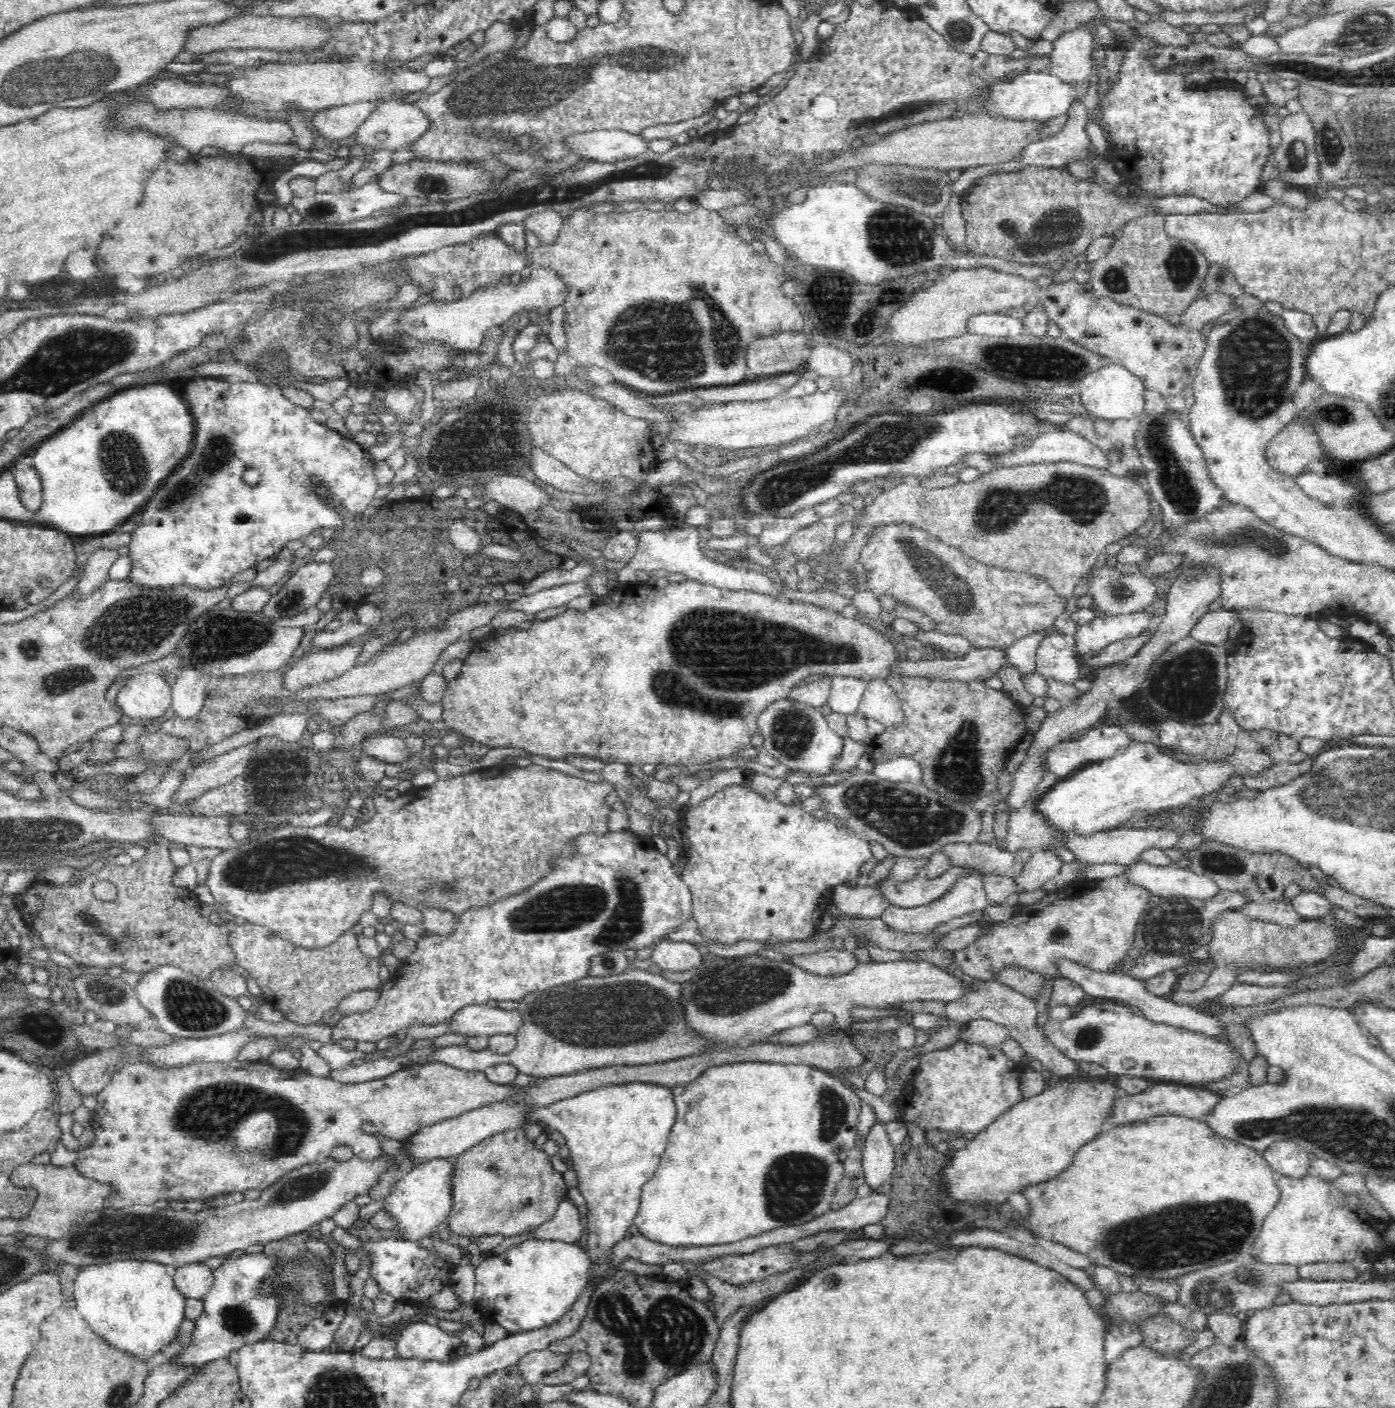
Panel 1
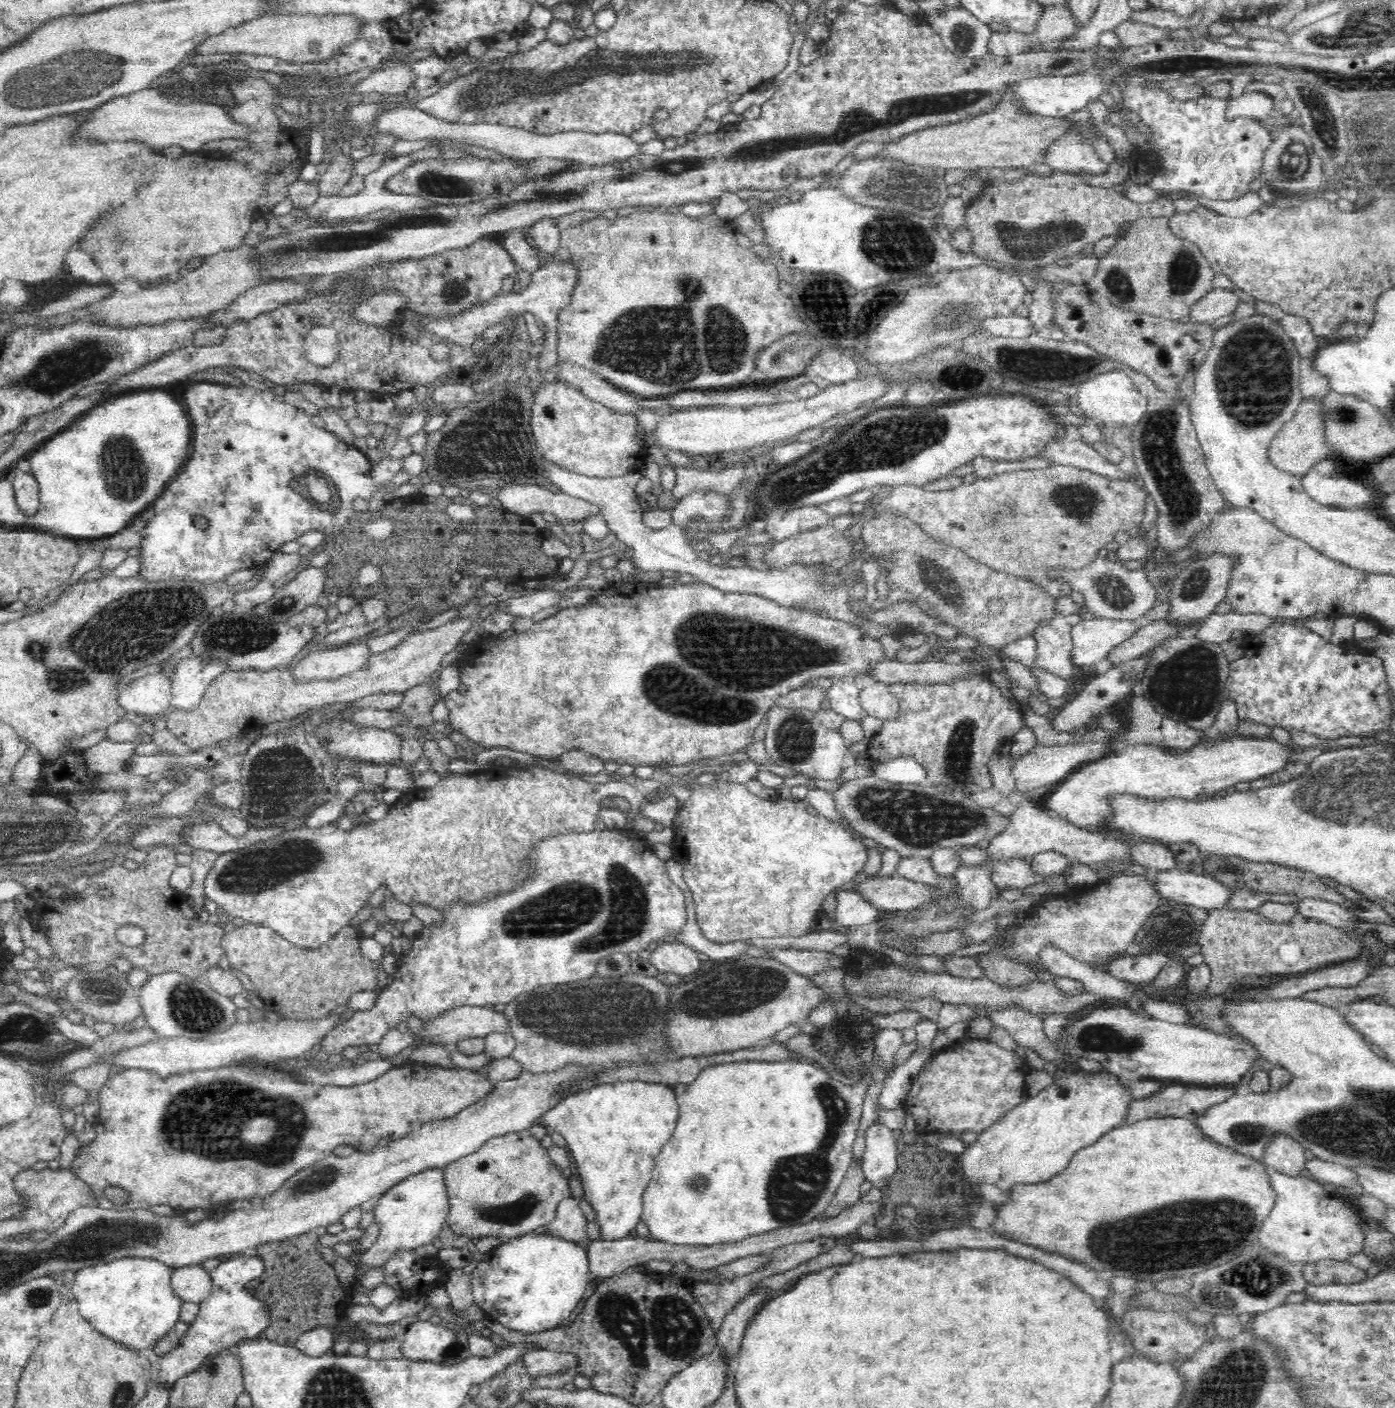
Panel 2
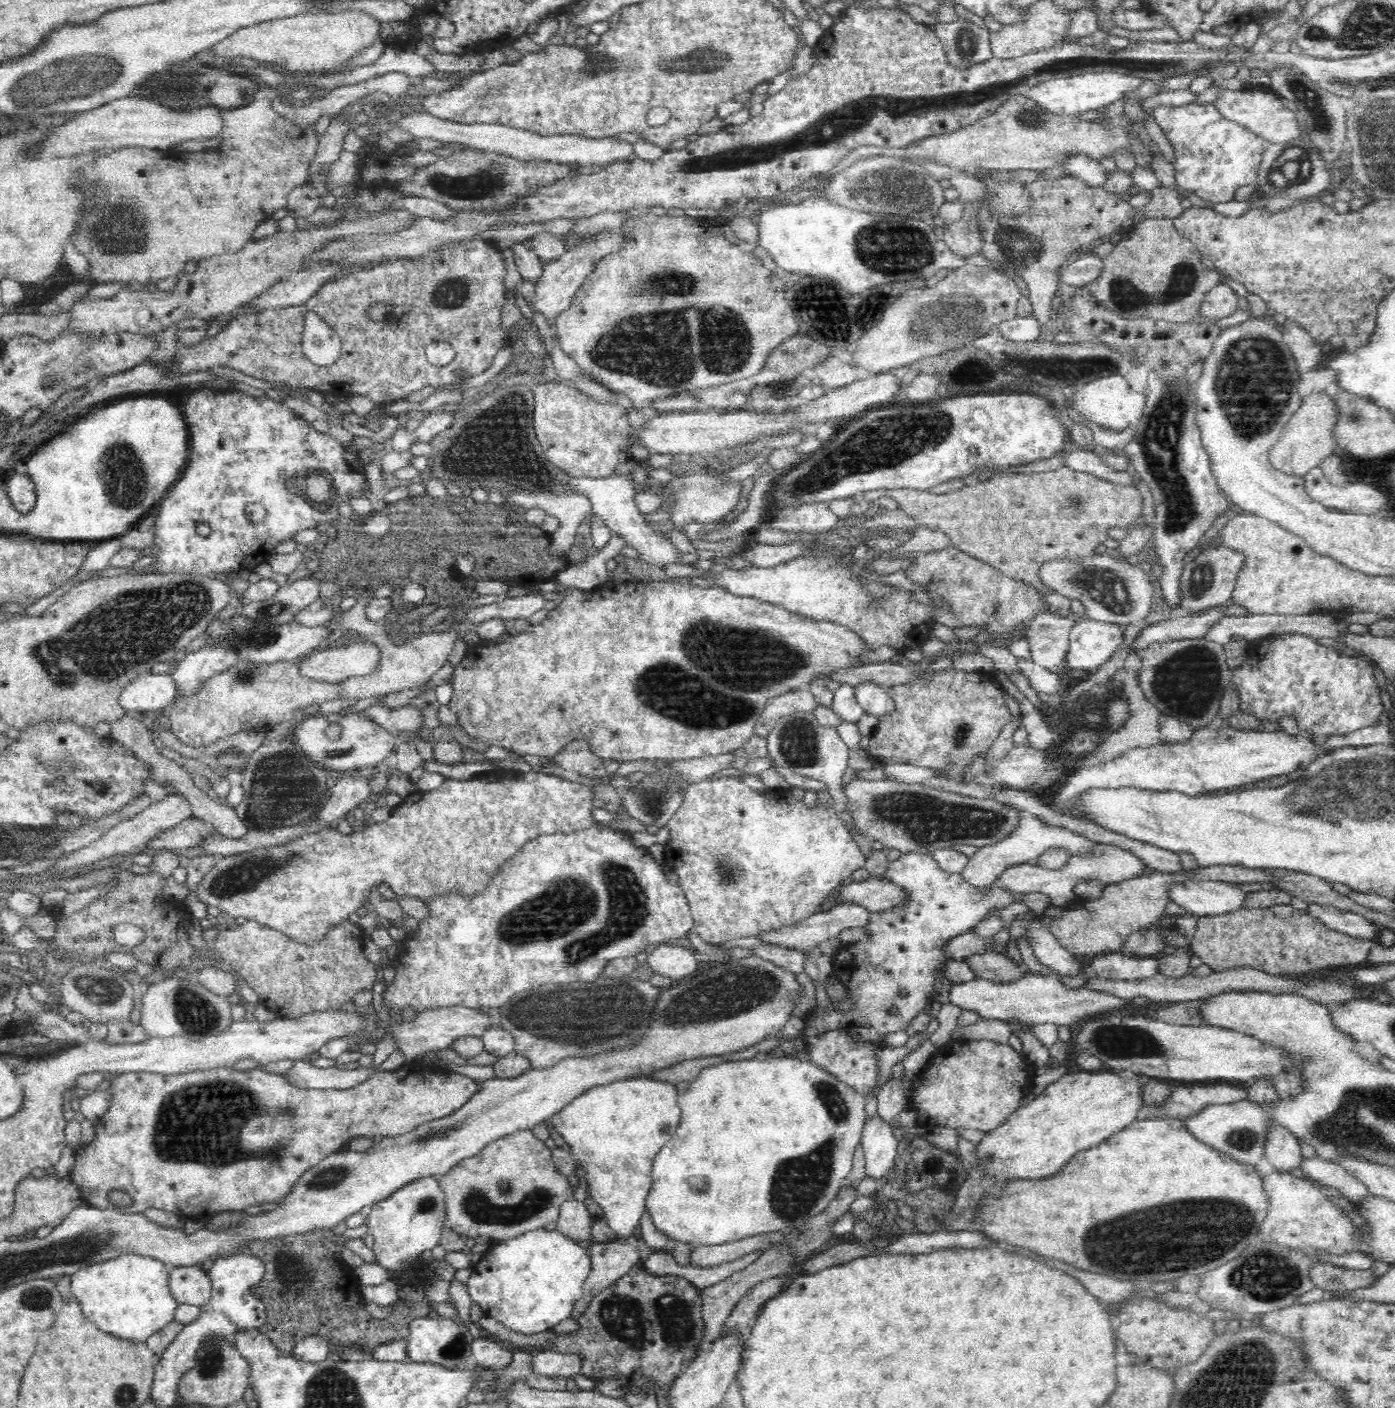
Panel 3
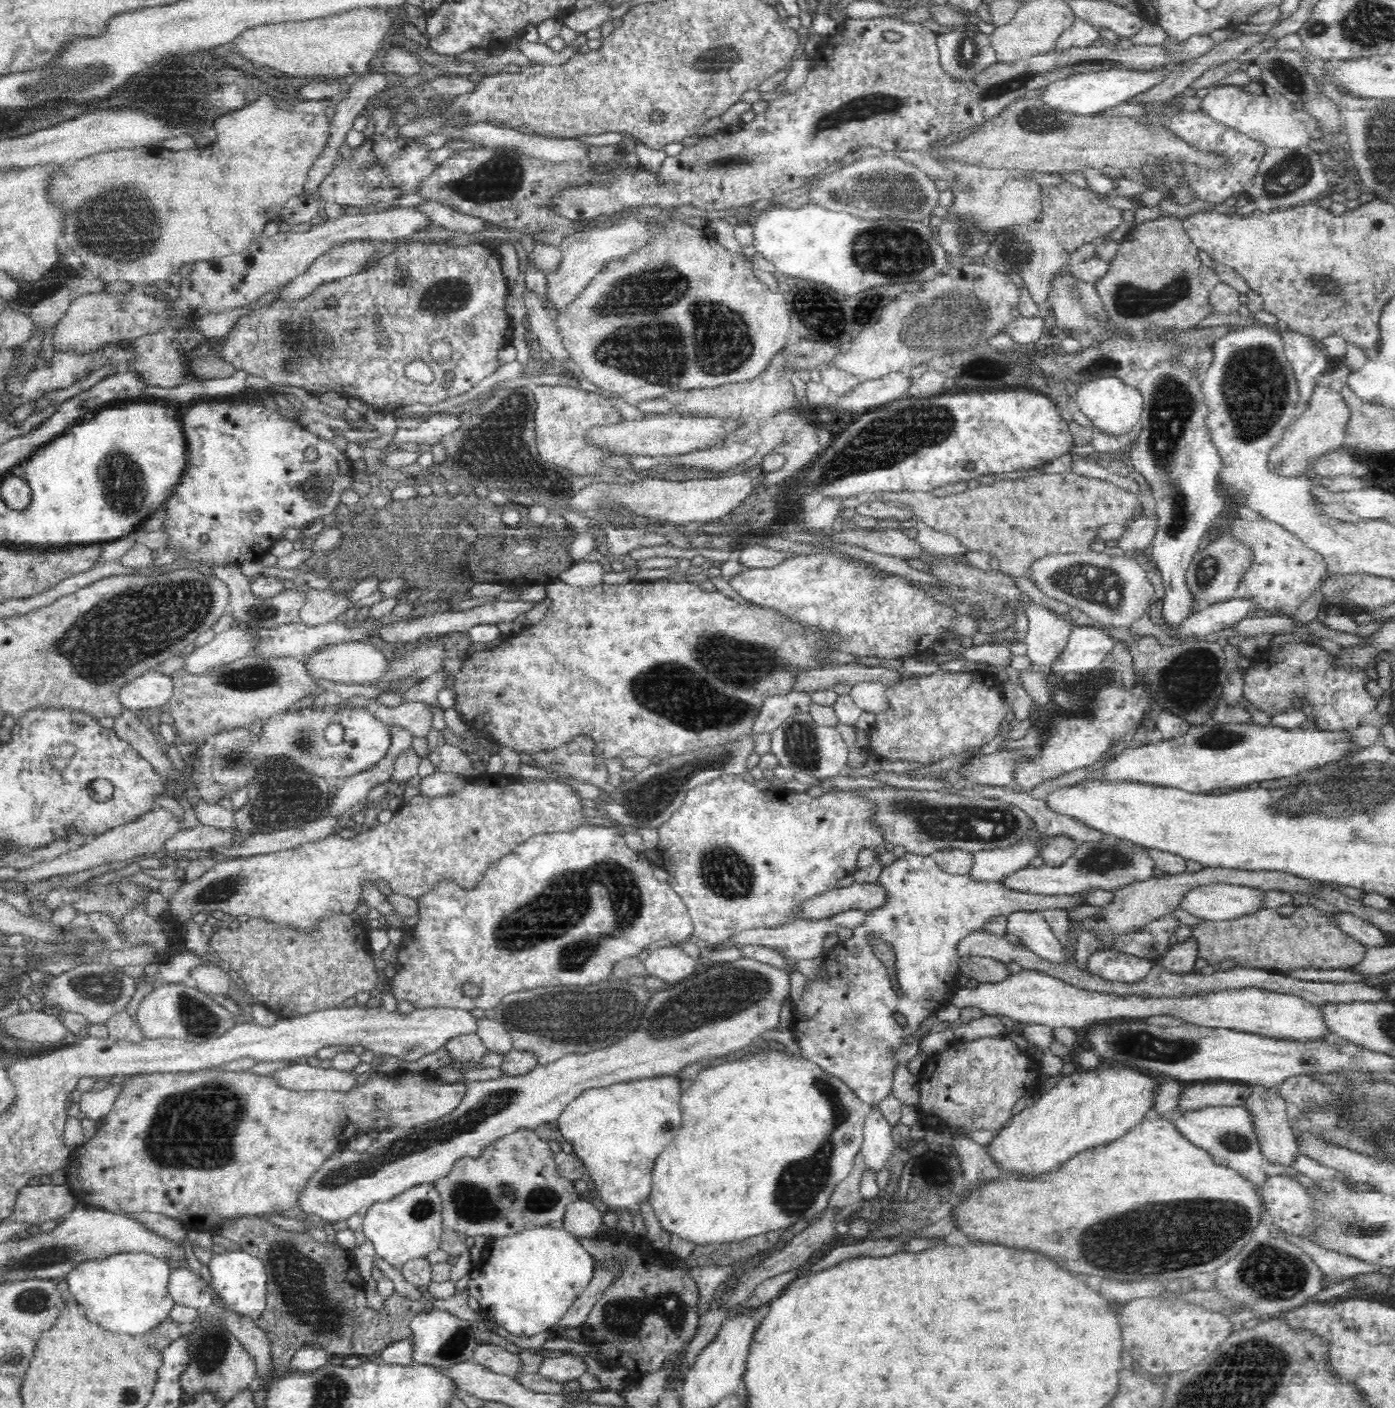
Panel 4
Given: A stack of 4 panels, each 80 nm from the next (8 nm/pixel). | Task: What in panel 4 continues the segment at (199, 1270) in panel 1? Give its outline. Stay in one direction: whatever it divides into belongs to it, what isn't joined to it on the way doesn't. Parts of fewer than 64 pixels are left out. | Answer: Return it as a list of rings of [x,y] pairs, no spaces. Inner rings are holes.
[[[188,1267],[174,1269],[167,1287],[174,1304],[204,1310],[213,1304],[209,1285]]]

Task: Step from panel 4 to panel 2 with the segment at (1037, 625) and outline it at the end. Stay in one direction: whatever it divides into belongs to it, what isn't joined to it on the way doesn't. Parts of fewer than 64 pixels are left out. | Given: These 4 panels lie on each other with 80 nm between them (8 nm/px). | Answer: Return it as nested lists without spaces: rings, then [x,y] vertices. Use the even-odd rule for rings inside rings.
[[[1084,613],[1068,616],[1057,614],[1054,618],[1038,620],[1038,626],[1031,634],[1036,641],[1035,664],[1056,676],[1065,679],[1072,677],[1074,670],[1070,654],[1073,644],[1070,630],[1085,617]]]

